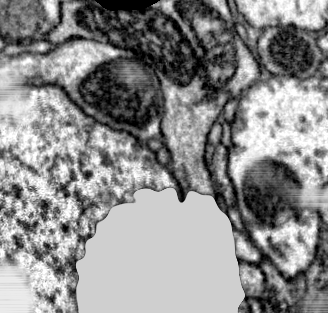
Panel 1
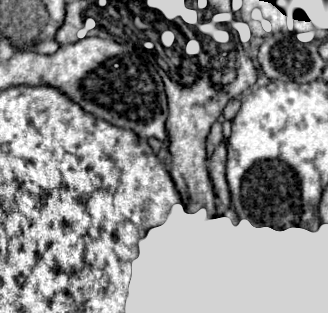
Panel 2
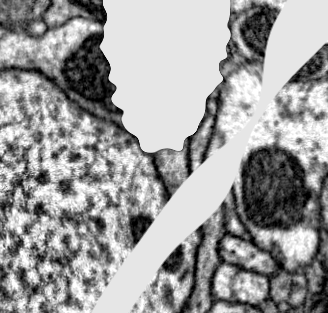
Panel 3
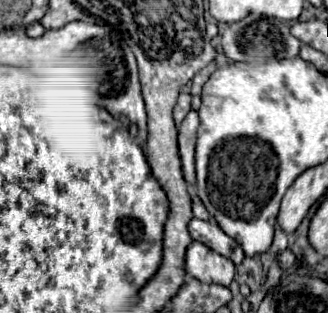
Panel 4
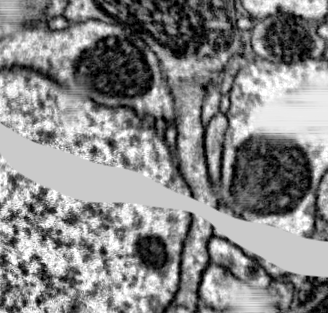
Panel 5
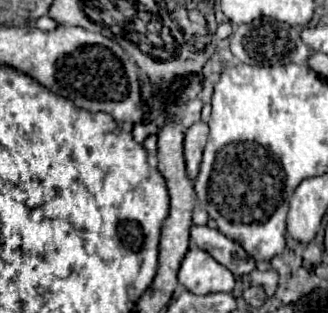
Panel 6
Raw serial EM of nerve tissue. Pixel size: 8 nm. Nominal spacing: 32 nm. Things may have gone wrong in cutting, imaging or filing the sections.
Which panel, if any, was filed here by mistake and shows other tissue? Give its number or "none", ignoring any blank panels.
none

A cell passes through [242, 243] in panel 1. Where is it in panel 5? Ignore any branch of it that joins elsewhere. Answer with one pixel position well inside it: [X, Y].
[230, 257]

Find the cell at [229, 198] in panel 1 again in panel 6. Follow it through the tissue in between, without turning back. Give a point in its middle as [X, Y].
[195, 140]

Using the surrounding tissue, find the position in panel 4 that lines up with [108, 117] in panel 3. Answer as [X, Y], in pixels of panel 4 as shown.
[99, 104]

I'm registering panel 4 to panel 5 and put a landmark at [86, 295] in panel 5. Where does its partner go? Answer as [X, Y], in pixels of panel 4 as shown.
[64, 269]

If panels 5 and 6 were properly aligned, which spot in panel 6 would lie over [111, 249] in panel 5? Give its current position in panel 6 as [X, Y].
[91, 226]

